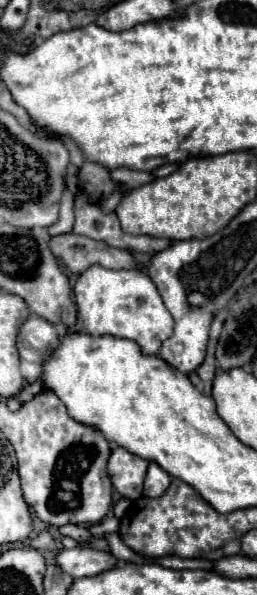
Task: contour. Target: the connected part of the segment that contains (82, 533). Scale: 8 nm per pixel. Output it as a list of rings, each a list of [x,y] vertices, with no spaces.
[[[68,523],[68,525],[58,527],[58,531],[60,531],[60,535],[72,537],[74,541],[88,541],[88,539],[92,537],[84,525],[70,525],[70,523]]]

